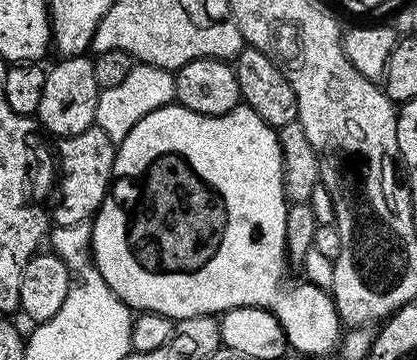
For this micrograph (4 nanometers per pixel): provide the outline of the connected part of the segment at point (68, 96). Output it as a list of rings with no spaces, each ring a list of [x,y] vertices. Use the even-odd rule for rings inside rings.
[[[64,56],[56,61],[45,74],[42,100],[35,117],[43,131],[45,129],[62,139],[94,126],[101,90],[95,81],[93,59],[90,56]]]

